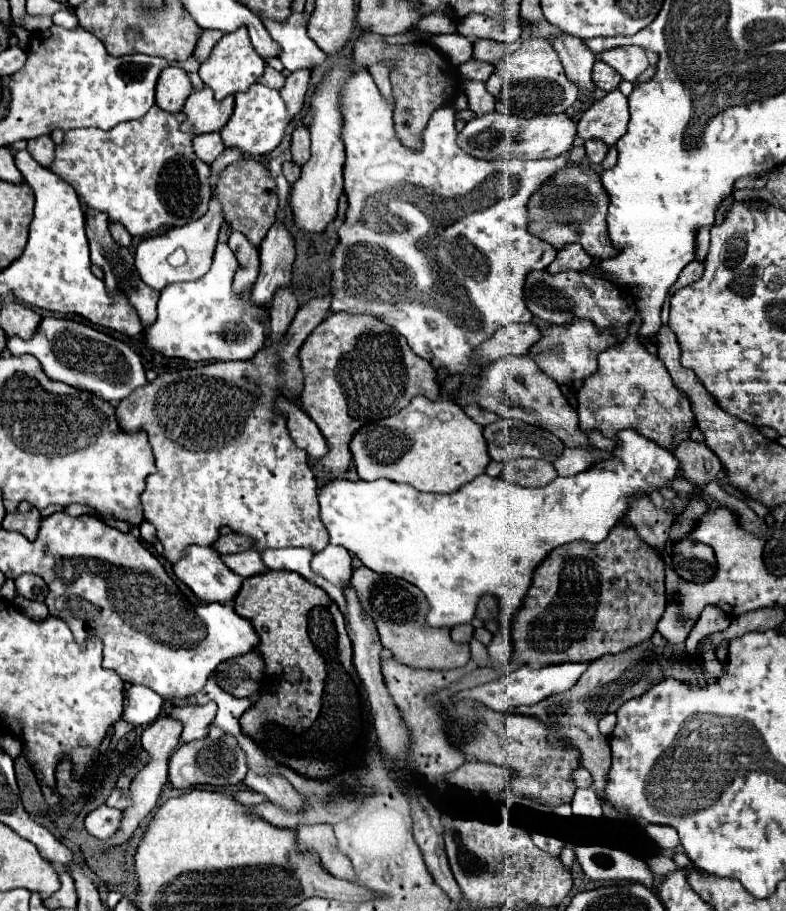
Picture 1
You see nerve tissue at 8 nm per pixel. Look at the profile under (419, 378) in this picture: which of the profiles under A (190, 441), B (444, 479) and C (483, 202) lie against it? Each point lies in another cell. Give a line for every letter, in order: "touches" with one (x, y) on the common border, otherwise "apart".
A: touches (299, 350)
B: touches (384, 417)
C: touches (394, 330)

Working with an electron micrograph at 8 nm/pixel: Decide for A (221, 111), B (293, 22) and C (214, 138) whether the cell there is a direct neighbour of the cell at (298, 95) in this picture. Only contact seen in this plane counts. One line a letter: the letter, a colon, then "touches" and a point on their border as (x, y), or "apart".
A: apart
B: touches (298, 68)
C: apart

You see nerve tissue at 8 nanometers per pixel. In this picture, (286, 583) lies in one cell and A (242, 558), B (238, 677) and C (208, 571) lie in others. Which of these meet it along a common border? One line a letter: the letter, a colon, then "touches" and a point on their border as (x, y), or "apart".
A: touches (257, 574)
B: touches (262, 671)
C: touches (240, 588)

